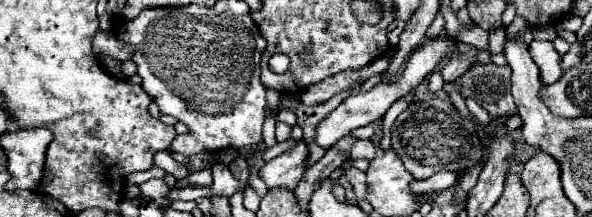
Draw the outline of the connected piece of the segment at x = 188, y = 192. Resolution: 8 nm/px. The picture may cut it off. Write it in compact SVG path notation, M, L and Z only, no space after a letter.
M184 187L184 189L172 189L170 191L170 201L174 201L174 199L184 199L184 201L194 201L194 199L198 199L198 197L208 197L208 193L210 195L214 195L214 191L210 189L210 187Z

